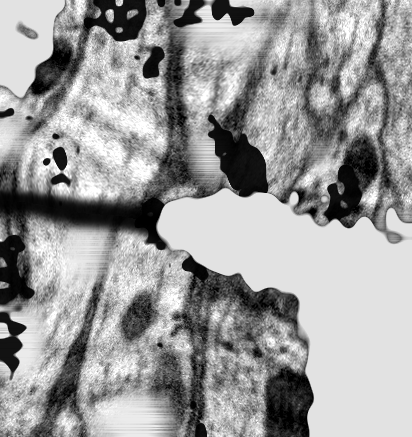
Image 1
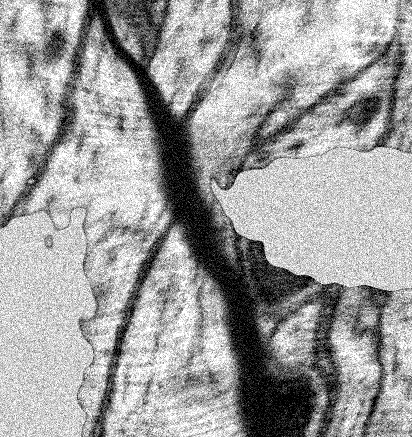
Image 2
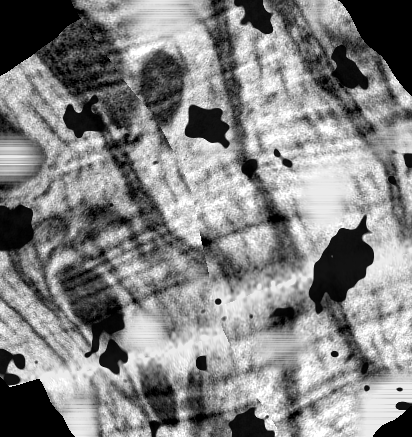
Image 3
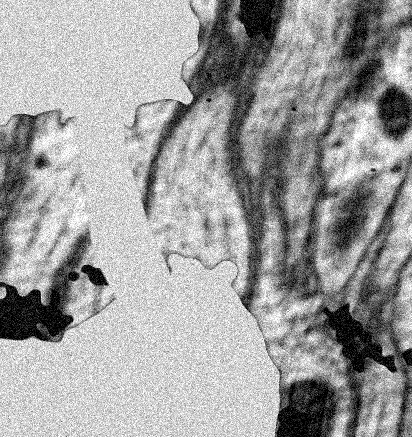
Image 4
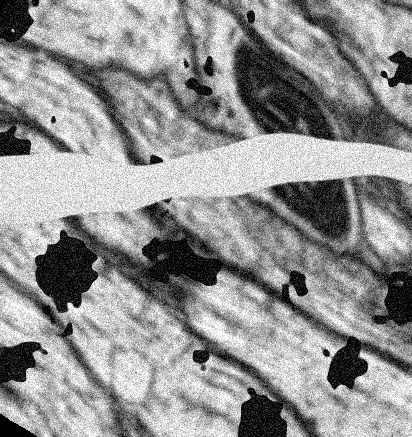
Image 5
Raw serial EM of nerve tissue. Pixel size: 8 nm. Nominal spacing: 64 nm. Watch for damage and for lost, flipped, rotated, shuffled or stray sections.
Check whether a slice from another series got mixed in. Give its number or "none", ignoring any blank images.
none

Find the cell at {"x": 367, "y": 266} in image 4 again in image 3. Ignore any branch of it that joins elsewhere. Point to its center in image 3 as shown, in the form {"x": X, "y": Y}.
{"x": 32, "y": 271}

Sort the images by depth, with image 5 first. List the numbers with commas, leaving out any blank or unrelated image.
5, 2, 1, 3, 4

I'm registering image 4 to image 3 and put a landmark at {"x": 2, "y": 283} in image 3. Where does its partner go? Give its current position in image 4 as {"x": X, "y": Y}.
{"x": 380, "y": 310}

